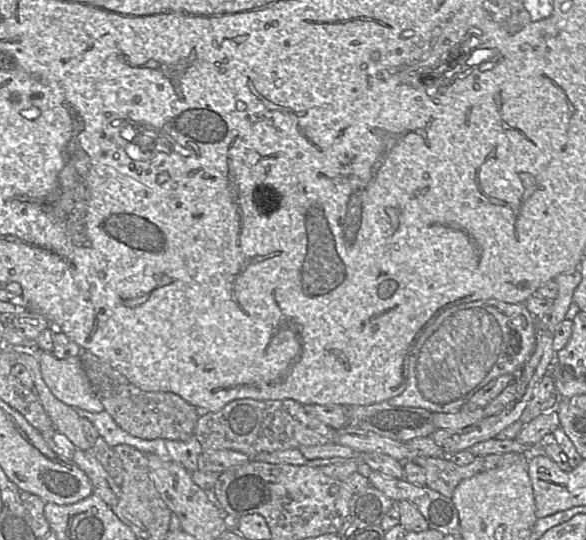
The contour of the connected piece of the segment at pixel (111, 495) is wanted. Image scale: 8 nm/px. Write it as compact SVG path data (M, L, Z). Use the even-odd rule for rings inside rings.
M77 449L71 460L88 476L92 485L92 494L101 498L110 507L117 504L121 492L120 485L90 451Z

